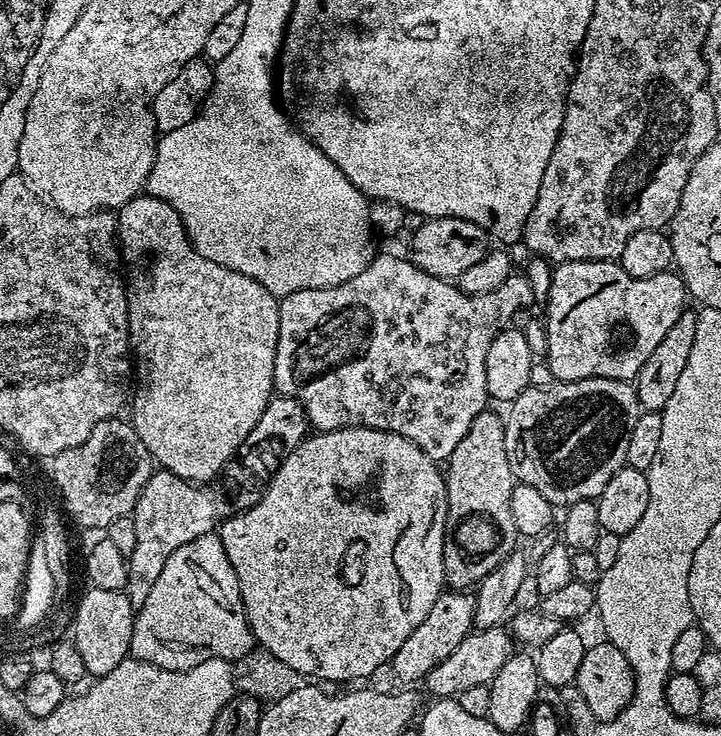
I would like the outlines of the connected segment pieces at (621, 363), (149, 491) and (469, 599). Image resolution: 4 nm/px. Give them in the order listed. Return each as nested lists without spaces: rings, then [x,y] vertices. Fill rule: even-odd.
[[[626,270],[616,274],[616,282],[608,282],[604,290],[588,290],[588,296],[578,296],[578,326],[576,326],[576,380],[589,380],[590,378],[610,378],[611,380],[635,381],[636,375],[646,366],[646,358],[654,354],[658,342],[666,338],[666,333],[680,316],[672,314],[668,308],[668,292],[662,292],[662,272],[650,278],[634,278],[626,274]],[[619,324],[628,327],[628,345],[625,348],[616,348],[612,341],[612,331]]]
[[[273,395],[264,407],[259,409],[257,416],[260,417],[257,418],[256,425],[249,430],[248,437],[244,440],[244,448],[248,452],[242,453],[241,456],[239,453],[238,458],[233,458],[224,467],[223,472],[213,483],[217,483],[213,488],[199,488],[201,486],[199,483],[178,478],[178,474],[167,470],[153,471],[138,498],[135,510],[132,511],[136,545],[134,554],[127,557],[128,577],[123,591],[130,598],[133,609],[140,609],[146,602],[146,598],[150,598],[154,578],[162,574],[162,568],[166,566],[166,558],[170,558],[170,554],[174,554],[178,546],[186,546],[186,542],[194,542],[194,538],[202,538],[202,534],[207,532],[216,532],[229,516],[235,516],[238,512],[254,507],[264,497],[264,491],[268,489],[273,474],[279,470],[280,463],[309,435],[310,425],[308,416],[304,413],[304,407],[289,396]]]
[[[445,590],[441,592],[430,614],[426,614],[426,618],[422,618],[422,622],[414,630],[414,634],[410,634],[410,638],[406,638],[402,646],[398,646],[398,654],[394,654],[390,662],[393,674],[398,679],[405,680],[408,683],[405,685],[408,686],[412,686],[415,680],[423,681],[430,674],[430,670],[434,670],[438,662],[450,658],[452,651],[458,647],[458,642],[462,642],[462,638],[466,638],[469,632],[473,631],[475,606],[475,595],[467,591]]]

